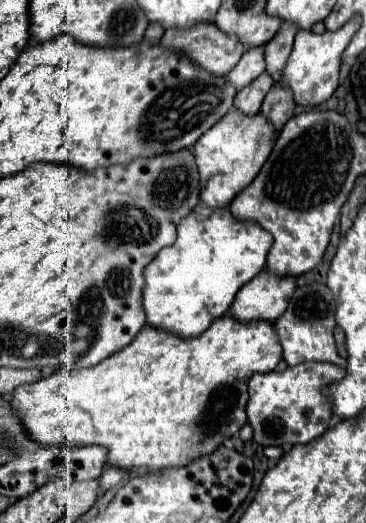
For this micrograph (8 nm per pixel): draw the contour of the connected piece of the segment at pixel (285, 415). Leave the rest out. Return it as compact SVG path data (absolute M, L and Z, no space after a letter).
M305 361L301 365L287 367L283 373L255 373L249 379L247 403L249 425L255 431L253 439L259 445L297 445L321 437L333 419L333 403L325 397L323 387L337 383L343 377L343 367L317 361Z

